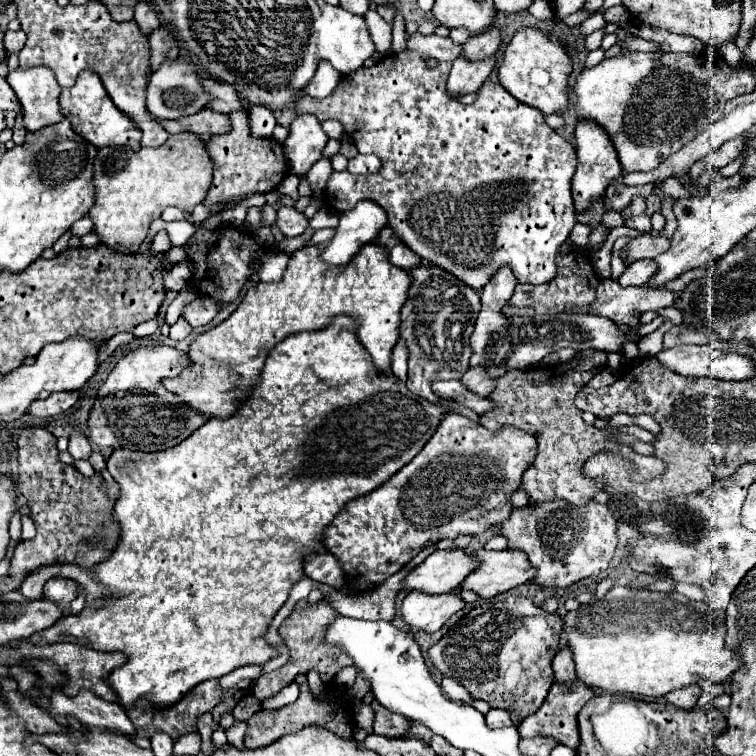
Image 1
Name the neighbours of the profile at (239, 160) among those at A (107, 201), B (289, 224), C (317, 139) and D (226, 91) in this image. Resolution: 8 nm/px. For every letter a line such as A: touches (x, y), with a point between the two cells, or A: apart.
A: touches (212, 170)
B: apart
C: touches (285, 158)
D: touches (238, 110)

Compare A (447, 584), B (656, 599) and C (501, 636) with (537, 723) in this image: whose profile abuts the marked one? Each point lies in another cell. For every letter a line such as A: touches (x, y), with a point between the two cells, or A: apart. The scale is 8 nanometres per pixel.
A: apart
B: touches (576, 673)
C: touches (548, 691)

